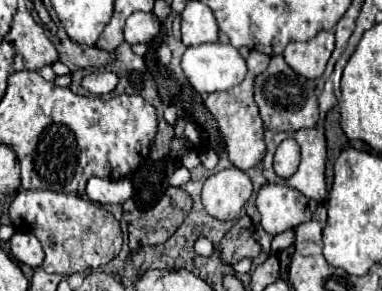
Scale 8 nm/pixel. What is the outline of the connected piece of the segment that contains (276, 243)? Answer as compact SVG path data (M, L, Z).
M285 230L285 232L281 232L281 234L277 234L277 236L273 238L273 242L271 242L271 250L277 254L279 250L285 250L285 248L289 248L294 241L295 230Z

